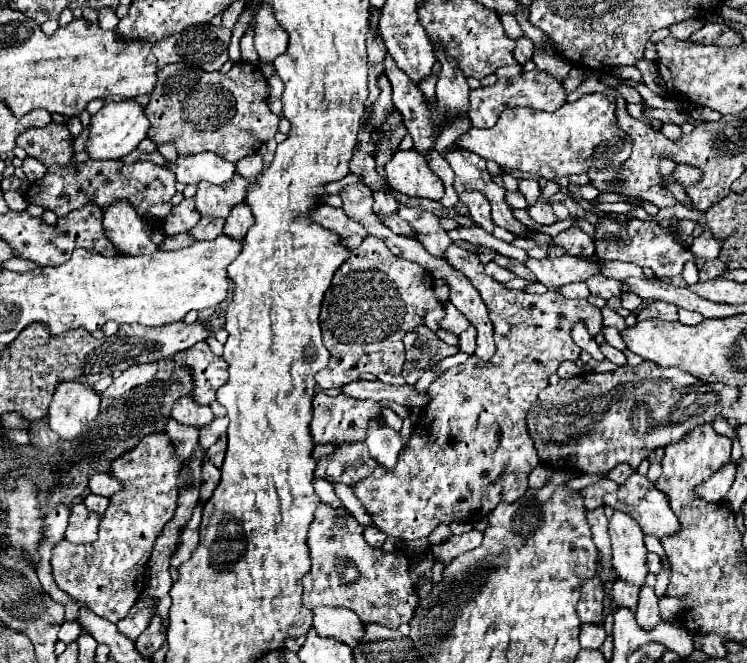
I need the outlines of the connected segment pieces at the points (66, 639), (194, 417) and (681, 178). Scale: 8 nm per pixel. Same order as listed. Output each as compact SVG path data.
M65 621L61 625L61 631L59 631L59 641L63 641L65 645L69 645L71 641L77 641L79 635L81 635L79 623L77 621Z
M179 397L173 405L171 417L183 425L189 427L205 427L213 421L213 413L209 407L201 407L195 405L195 401L191 401L191 397Z
M677 165L673 177L675 177L683 187L687 187L687 185L693 185L695 181L699 181L699 169L693 169L693 167L687 167L687 165Z

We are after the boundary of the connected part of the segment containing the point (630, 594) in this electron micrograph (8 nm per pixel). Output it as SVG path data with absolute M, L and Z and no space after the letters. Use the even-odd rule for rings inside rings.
M617 579L615 585L613 585L613 597L615 597L617 605L623 605L623 607L635 611L637 609L637 599L639 599L639 587Z

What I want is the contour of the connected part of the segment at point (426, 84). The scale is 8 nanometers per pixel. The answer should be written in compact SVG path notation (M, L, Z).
M429 75L429 77L423 77L421 79L421 83L419 83L419 89L423 91L423 95L429 99L429 101L433 101L435 99L435 83L437 83L437 75Z

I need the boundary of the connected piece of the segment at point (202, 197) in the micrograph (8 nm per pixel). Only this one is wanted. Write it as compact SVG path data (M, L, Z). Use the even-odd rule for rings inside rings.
M239 173L231 177L231 181L223 185L211 185L207 181L199 183L195 203L201 215L211 215L211 217L227 217L231 209L239 203L245 201L245 191L247 191L247 181Z

